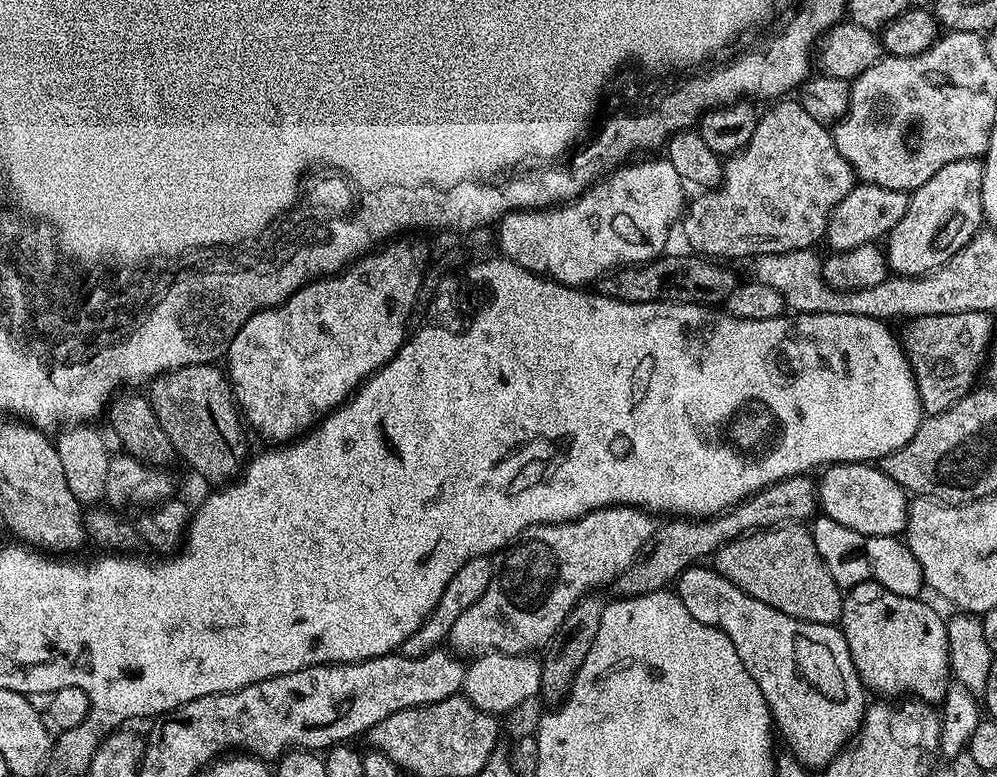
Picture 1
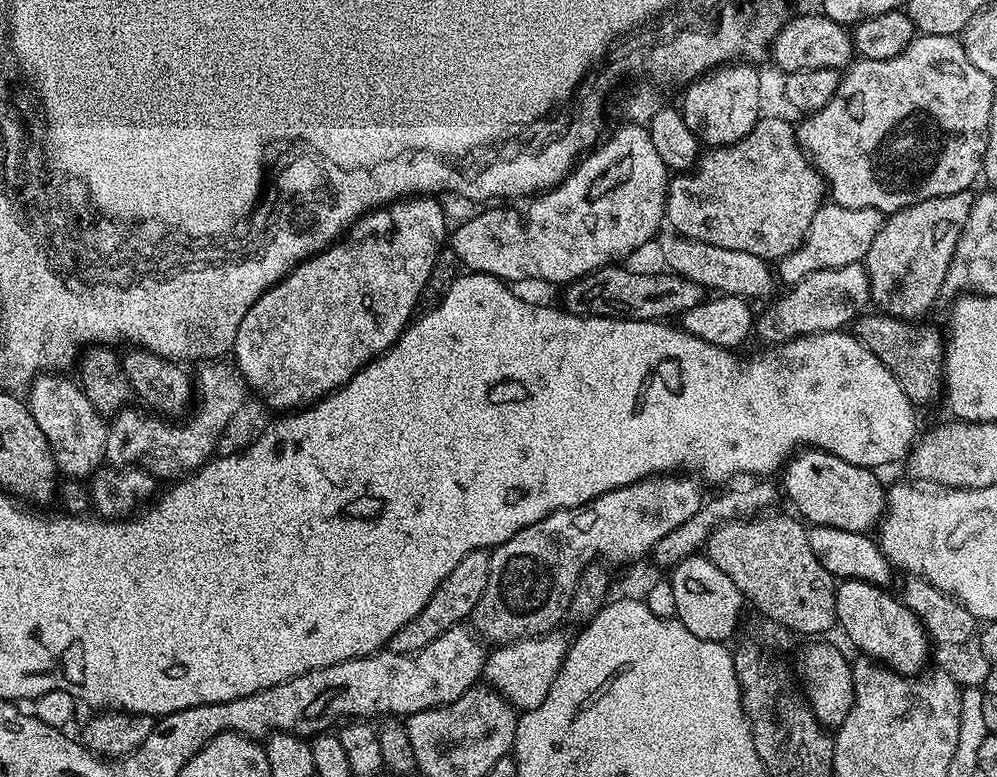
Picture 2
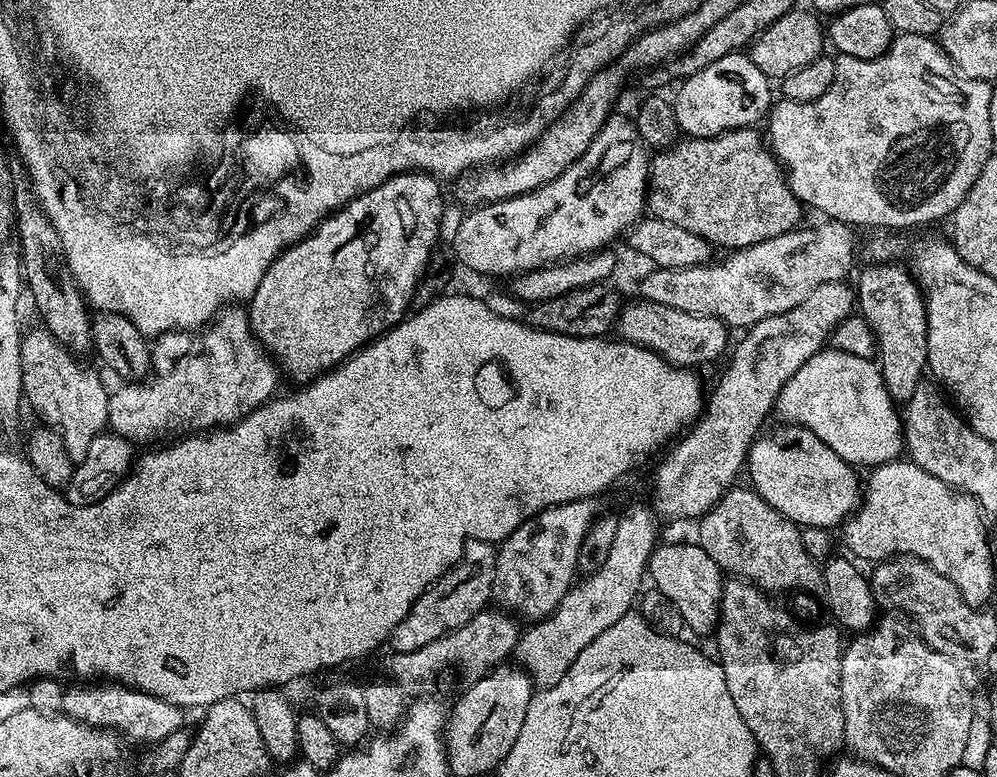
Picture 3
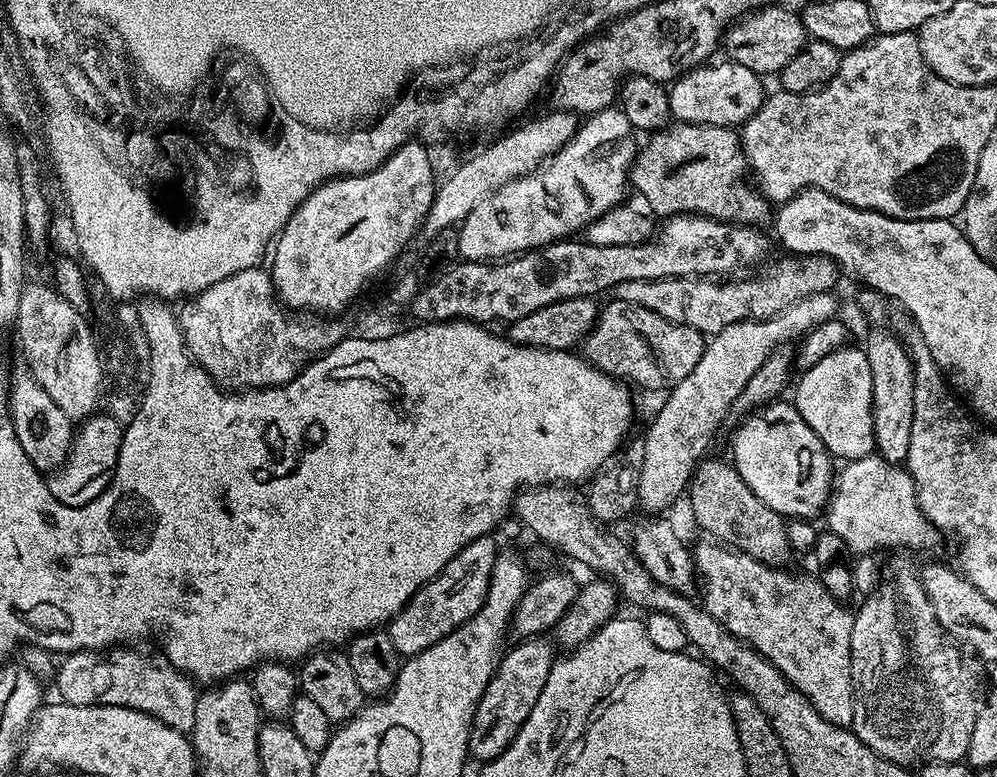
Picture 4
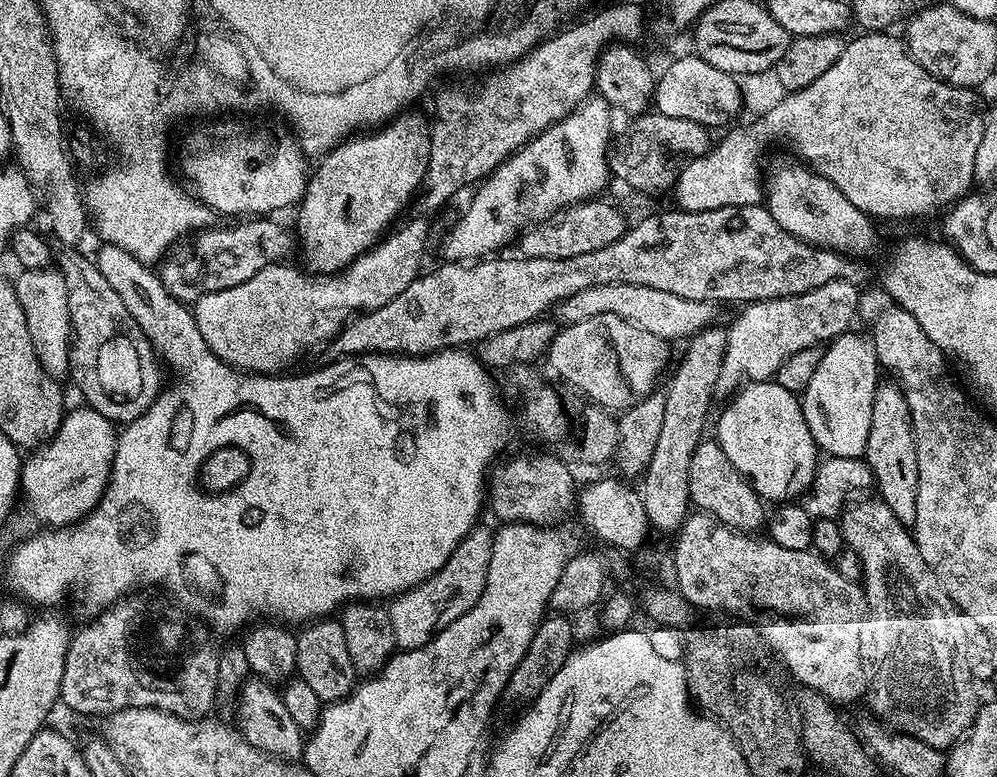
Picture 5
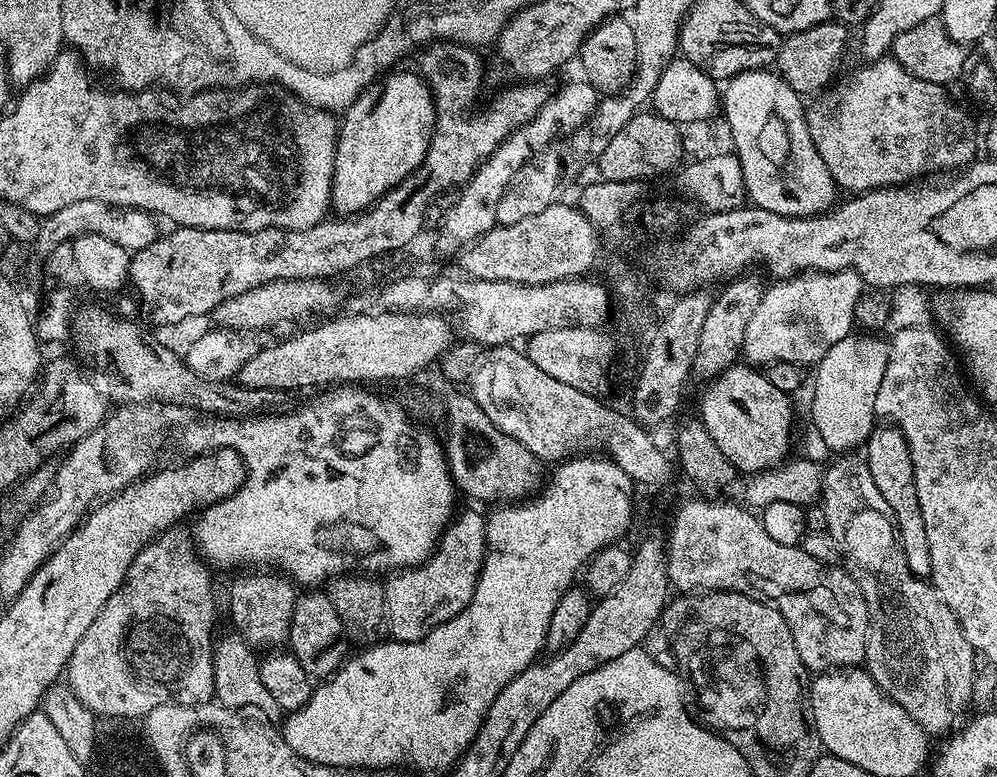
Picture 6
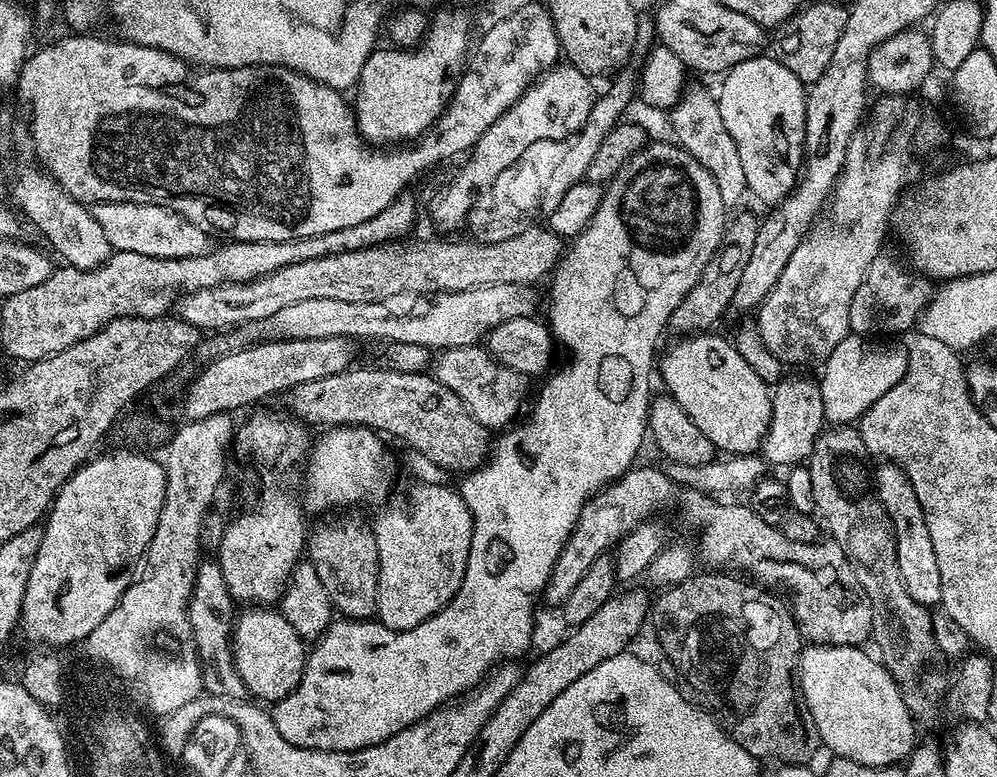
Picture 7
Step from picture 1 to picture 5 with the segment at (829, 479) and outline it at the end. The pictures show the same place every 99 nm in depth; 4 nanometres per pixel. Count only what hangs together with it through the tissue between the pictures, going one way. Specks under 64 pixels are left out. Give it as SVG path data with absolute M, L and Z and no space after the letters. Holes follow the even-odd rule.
M770 379L745 384L729 400L716 420L714 439L730 458L730 466L744 476L761 501L803 497L816 473L818 449L806 426L801 397Z

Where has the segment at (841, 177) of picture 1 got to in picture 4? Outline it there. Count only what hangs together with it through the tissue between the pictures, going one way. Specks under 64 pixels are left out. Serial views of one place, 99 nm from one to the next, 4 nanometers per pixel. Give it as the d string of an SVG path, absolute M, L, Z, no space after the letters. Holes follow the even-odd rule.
M672 122L645 140L648 141L639 145L632 162L630 184L648 203L649 213L660 218L708 216L712 220L753 226L764 226L767 220L769 223L770 201L744 181L746 161L735 127Z

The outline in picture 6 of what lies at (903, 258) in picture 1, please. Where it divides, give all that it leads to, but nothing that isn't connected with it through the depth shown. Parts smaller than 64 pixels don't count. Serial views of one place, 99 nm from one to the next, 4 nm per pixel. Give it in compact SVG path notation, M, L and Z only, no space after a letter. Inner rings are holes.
M876 426L868 435L862 448L862 459L870 466L870 474L886 498L892 516L896 519L896 530L900 533L900 545L906 554L906 566L916 576L928 578L932 575L930 566L930 541L926 538L926 521L922 518L922 506L918 506L918 486L914 478L914 462L906 438L895 426Z

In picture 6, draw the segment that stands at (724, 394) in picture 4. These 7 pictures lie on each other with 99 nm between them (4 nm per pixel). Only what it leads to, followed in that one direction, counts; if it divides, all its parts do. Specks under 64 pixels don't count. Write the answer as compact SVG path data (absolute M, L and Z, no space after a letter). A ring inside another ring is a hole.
M802 272L788 280L776 280L764 289L762 302L758 302L758 310L754 310L750 323L746 325L743 359L752 366L769 364L798 364L815 366L834 346L834 342L842 342L842 338L853 335L856 324L856 307L862 299L866 285L857 272Z

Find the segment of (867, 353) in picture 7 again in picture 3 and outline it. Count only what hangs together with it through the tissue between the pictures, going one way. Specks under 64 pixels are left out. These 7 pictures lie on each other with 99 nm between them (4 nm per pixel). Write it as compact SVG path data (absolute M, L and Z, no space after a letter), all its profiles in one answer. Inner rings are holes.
M833 347L816 352L814 358L807 360L794 374L794 378L790 378L786 386L782 386L775 411L778 414L780 412L781 421L800 424L818 434L818 438L822 438L822 442L826 442L826 446L830 446L834 454L853 466L888 464L897 459L906 448L904 426L897 401L888 392L879 367L872 360L858 358L858 354L846 354Z

